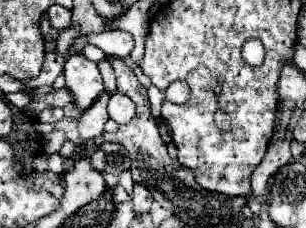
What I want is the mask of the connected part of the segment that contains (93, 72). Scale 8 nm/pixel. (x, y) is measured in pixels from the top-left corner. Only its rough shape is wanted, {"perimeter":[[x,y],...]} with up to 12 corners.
{"perimeter":[[83,54],[65,62],[65,88],[79,112],[107,92]]}

